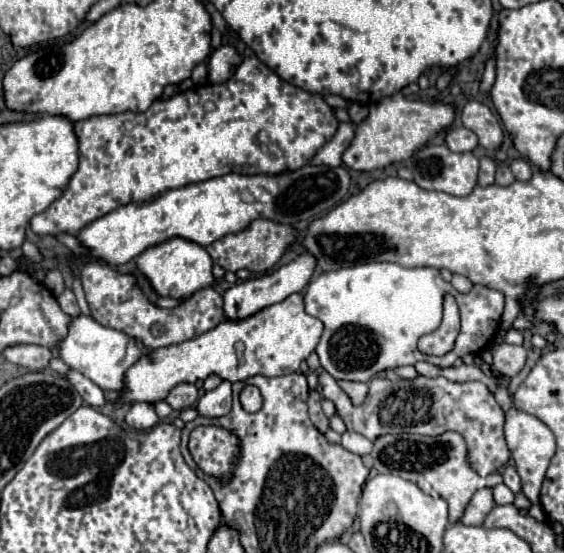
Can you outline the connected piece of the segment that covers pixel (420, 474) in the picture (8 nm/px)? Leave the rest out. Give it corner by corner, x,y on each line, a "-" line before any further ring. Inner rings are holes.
445,433
441,437
425,437
425,435
385,435
373,443
373,467
379,473
391,473
403,477
407,481
417,483
425,493
435,491
449,503
449,521
457,523
471,501
473,493
483,487
495,487
501,483
501,475
493,473
489,477
479,477
469,469
465,461
465,441
459,433

